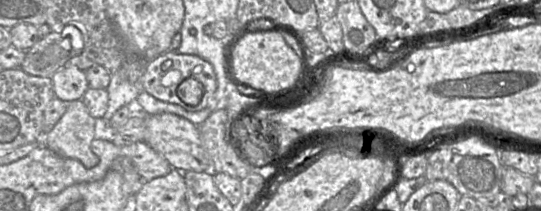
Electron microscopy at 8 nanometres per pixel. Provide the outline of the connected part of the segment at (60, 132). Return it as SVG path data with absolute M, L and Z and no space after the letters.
M81 99L67 103L66 112L53 129L42 136L40 145L61 157L76 159L88 169L95 167L99 162L91 151L95 122Z

